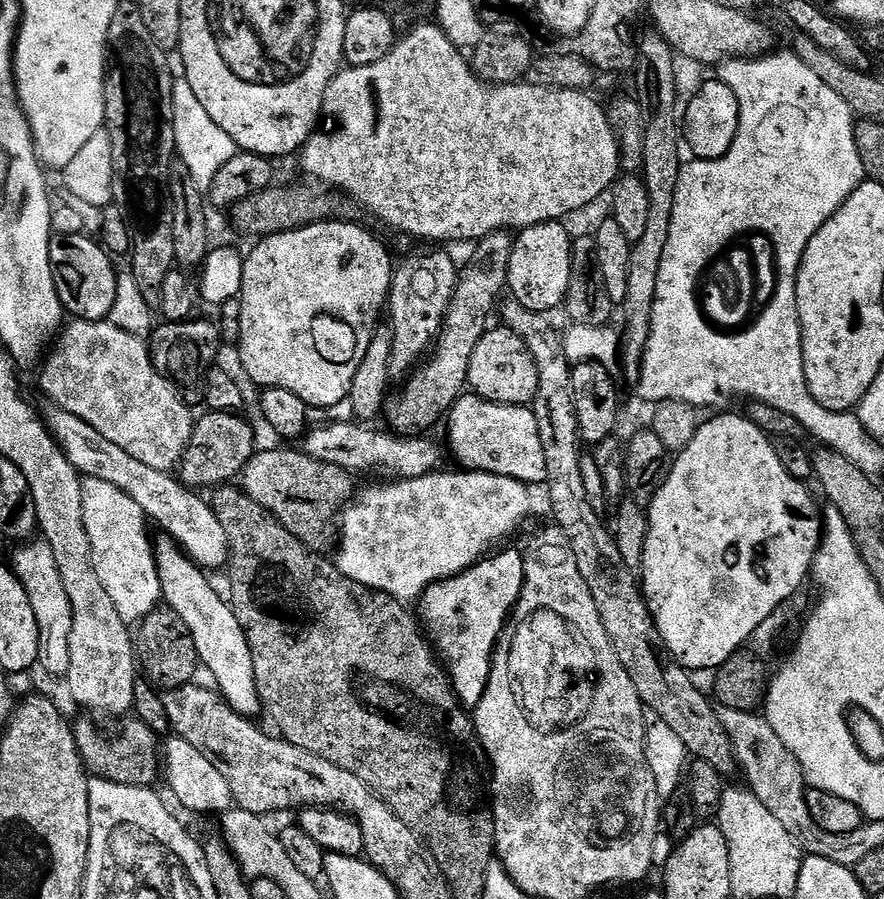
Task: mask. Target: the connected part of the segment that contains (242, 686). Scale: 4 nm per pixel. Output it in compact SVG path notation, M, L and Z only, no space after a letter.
M182 550L180 551L180 562L184 564L184 568L174 568L174 578L178 578L178 582L174 582L174 594L162 594L163 601L172 608L184 610L190 616L190 620L192 620L190 626L196 634L201 663L218 680L217 687L229 706L244 717L254 718L261 710L262 702L258 694L260 686L255 677L255 660L252 647L248 642L248 635L241 626L236 612L233 611L231 603L225 597L223 599L208 580L207 576L209 575Z

